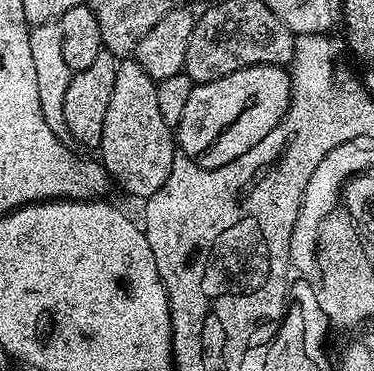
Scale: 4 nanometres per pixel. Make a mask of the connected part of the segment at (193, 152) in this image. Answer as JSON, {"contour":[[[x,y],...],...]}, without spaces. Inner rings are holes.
{"contour":[[[256,65],[241,68],[223,79],[211,83],[194,85],[186,109],[180,116],[180,123],[175,127],[175,139],[186,157],[191,158],[199,167],[218,169],[233,162],[259,143],[268,131],[271,131],[285,117],[292,98],[292,78],[286,68],[277,65]]]}

